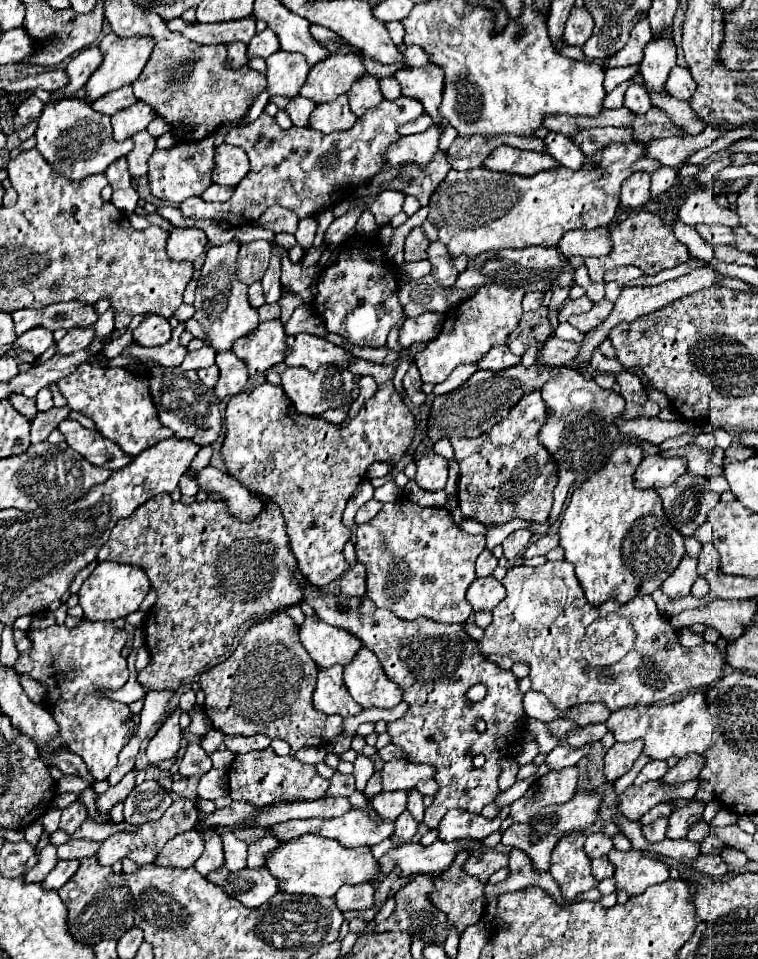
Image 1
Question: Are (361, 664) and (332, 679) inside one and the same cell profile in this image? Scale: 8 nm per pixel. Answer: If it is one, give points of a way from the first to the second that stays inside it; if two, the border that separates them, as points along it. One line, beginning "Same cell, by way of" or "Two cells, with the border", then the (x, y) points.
Two cells, with the border (343, 666), (344, 683), (346, 684), (346, 687), (348, 688), (350, 695), (354, 698), (354, 701), (356, 701), (356, 703), (359, 703), (363, 708)

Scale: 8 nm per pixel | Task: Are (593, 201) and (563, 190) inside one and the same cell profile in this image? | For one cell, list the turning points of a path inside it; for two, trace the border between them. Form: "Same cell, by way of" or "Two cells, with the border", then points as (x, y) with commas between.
Same cell, by way of (578, 195)

